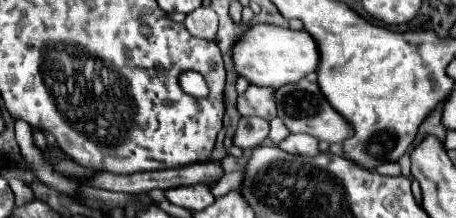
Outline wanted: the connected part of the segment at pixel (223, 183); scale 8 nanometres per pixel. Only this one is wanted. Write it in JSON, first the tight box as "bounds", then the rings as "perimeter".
{"bounds":[211,171,243,199],"perimeter":[[[243,171],[225,173],[225,177],[211,189],[211,193],[215,195],[215,199],[219,199],[219,197],[223,197],[223,193],[239,189],[239,187],[241,187],[241,181],[243,181]]]}

